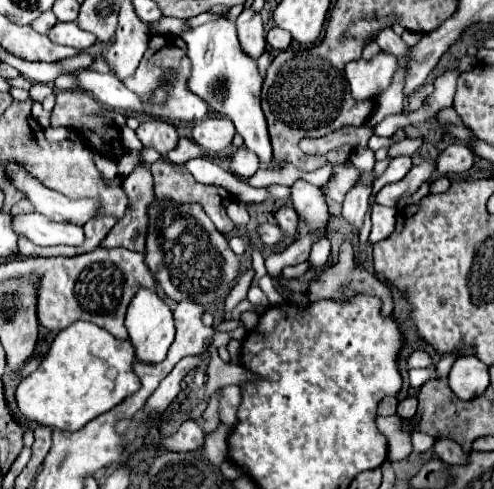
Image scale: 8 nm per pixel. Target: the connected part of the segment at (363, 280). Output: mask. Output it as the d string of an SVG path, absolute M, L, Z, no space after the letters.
M344 241L340 247L338 261L324 269L316 281L310 283L310 289L306 293L308 301L318 301L320 297L354 297L356 293L372 293L382 299L384 315L390 315L394 309L390 287L380 281L376 275L372 275L366 267L358 265L354 255L354 245L350 241Z

